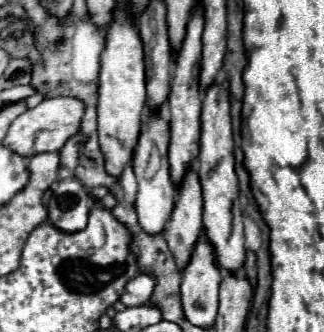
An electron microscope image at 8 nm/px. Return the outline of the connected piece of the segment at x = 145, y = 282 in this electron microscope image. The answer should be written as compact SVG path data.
M139 274L139 276L135 276L133 280L127 282L125 292L121 294L119 300L121 300L127 308L143 306L143 304L151 298L153 288L155 288L155 278L149 276L149 274Z

